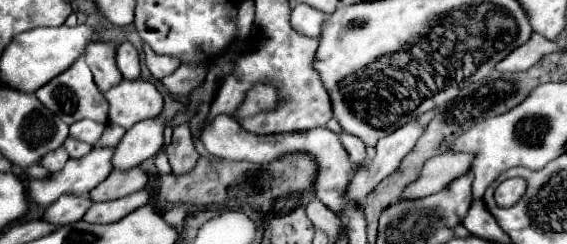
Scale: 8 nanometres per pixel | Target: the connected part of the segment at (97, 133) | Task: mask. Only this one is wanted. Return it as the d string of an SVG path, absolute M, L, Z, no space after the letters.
M83 119L83 121L77 121L77 123L71 125L71 135L75 139L79 139L79 141L89 143L89 145L97 145L103 129L105 129L103 123L97 123L97 121L91 121L91 119Z

